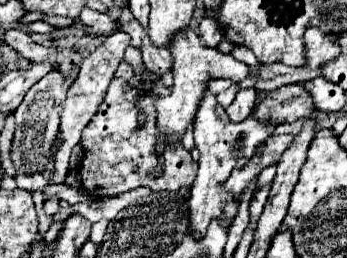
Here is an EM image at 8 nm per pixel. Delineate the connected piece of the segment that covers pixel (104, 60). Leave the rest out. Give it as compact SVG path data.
M116 32L112 36L108 36L104 40L102 46L98 46L80 66L80 74L76 78L76 82L72 84L72 88L68 90L68 98L64 104L64 112L62 112L62 122L60 122L60 134L62 134L62 146L56 152L56 170L54 170L54 184L64 184L66 180L66 172L68 172L68 160L70 160L70 152L72 148L80 142L82 130L88 126L88 122L92 120L92 116L98 112L102 100L104 100L104 92L108 90L110 80L114 78L114 72L118 70L118 66L122 64L122 56L124 50L130 46L130 36L126 32Z

